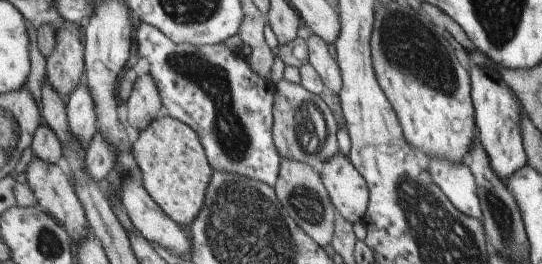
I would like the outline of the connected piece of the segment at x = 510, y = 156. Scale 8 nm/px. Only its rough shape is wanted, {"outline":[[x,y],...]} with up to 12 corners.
{"outline":[[468,51],[479,144],[502,182],[526,164],[513,91]]}

